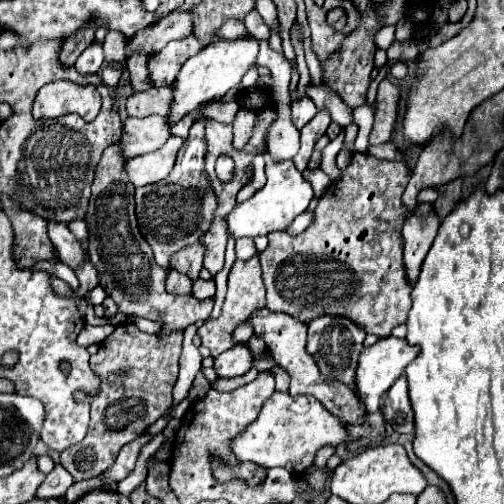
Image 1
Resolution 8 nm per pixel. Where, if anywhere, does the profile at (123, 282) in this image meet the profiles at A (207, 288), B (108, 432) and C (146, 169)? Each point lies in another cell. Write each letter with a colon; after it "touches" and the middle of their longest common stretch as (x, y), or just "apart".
A: touches (200, 298)
B: touches (169, 333)
C: touches (127, 176)

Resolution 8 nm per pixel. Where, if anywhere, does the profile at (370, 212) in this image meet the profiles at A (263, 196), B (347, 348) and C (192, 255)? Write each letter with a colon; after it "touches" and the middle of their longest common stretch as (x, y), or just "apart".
A: touches (276, 230)
B: touches (340, 315)
C: apart

